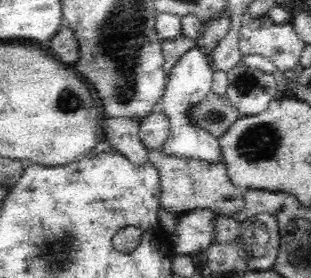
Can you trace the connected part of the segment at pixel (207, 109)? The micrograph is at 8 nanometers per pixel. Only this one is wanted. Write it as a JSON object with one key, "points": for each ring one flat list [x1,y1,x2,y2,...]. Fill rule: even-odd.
{"points":[[211,90,202,100,200,108,194,110,194,115,196,119,205,122,206,129,218,138,236,120,240,111,232,105,227,95,218,96]]}

